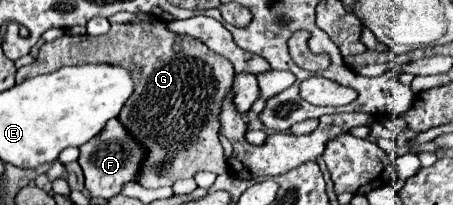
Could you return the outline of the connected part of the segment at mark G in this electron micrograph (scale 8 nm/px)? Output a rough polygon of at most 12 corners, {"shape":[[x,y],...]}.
{"shape":[[166,24],[42,44],[16,82],[124,64],[140,186],[228,172],[232,62]]}

